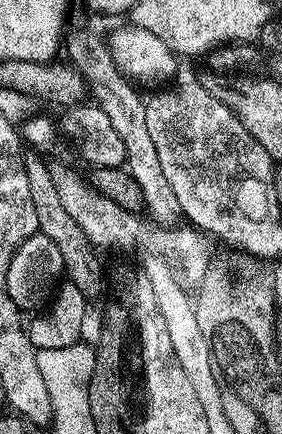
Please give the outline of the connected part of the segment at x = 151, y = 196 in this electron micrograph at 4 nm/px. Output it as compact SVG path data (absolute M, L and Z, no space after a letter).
M70 31L62 39L63 50L68 50L67 62L76 67L78 73L82 73L88 82L95 105L110 117L115 132L121 137L125 150L126 170L141 189L143 206L152 215L179 216L181 212L178 198L174 197L174 192L170 189L165 174L162 173L153 139L146 130L145 100L135 91L137 88L133 86L128 76L120 72L120 66L114 61L111 46L107 42L104 44L92 31Z

